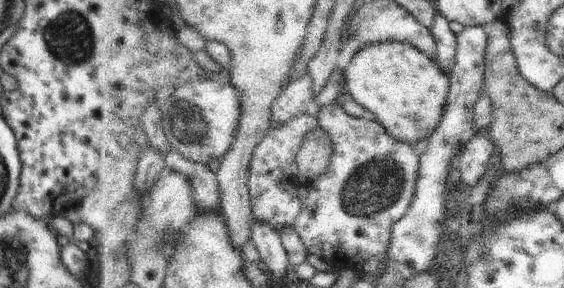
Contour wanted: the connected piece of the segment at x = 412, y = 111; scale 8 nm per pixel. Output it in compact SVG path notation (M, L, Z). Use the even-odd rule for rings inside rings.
M377 42L360 49L350 65L345 69L346 90L361 106L369 110L370 115L376 117L386 130L396 138L412 145L423 146L426 139L440 128L447 111L451 96L451 77L440 67L437 59L424 53L419 46L411 42Z

